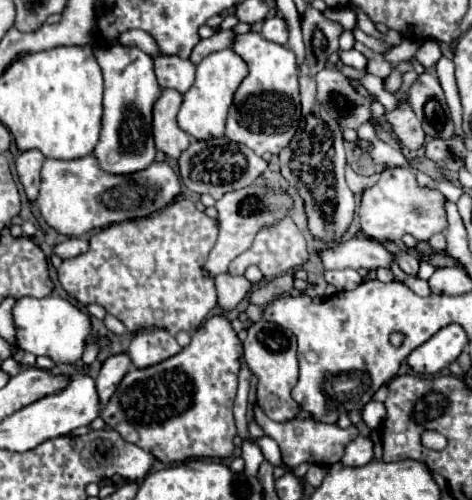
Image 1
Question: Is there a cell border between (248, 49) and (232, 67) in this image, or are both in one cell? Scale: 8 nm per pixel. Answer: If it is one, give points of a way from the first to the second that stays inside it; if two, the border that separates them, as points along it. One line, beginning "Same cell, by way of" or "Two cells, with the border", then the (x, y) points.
Two cells, with the border (226, 122), (235, 93), (241, 86), (243, 79), (249, 74), (247, 63), (245, 63), (245, 60), (240, 55), (235, 53), (233, 48)

